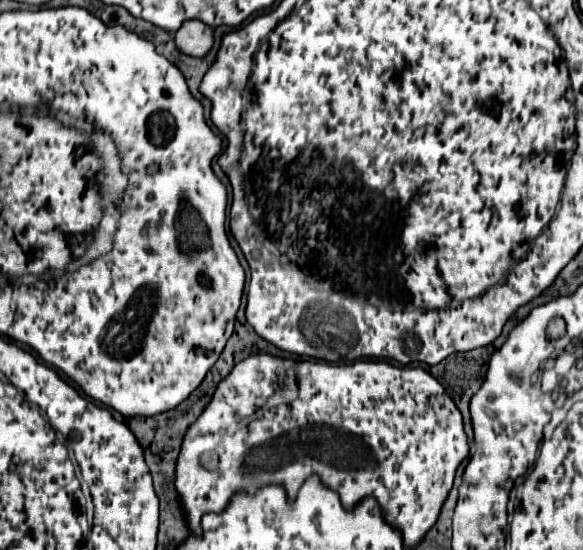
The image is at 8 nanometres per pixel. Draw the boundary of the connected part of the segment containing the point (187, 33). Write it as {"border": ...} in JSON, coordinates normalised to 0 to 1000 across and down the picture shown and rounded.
{"border":[[[322,35],[298,60],[298,75],[312,96],[329,100],[329,104],[350,104],[367,78],[364,49],[357,49],[353,42],[340,35]]]}

